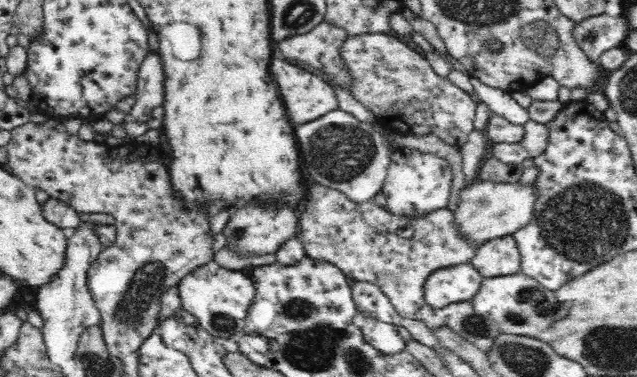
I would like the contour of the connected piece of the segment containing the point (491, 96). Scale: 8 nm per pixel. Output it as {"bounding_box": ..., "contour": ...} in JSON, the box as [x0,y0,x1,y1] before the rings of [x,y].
{"bounding_box":[470,77,531,125],"contour":[[[470,77],[470,81],[478,94],[477,100],[489,108],[489,114],[504,117],[515,125],[523,125],[531,120],[529,110],[521,107],[511,93],[493,89],[474,77]]]}

